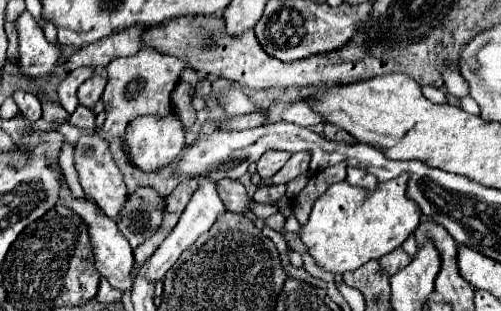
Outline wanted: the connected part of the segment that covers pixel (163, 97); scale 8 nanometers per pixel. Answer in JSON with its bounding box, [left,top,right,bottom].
[101,47,187,139]

